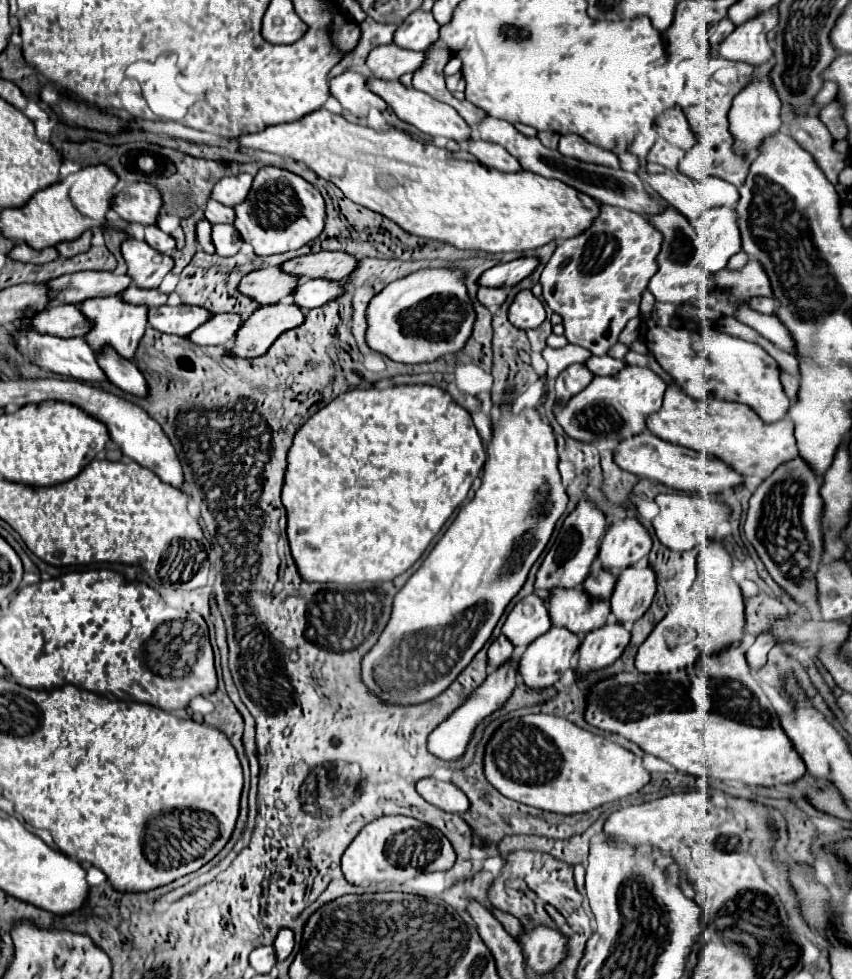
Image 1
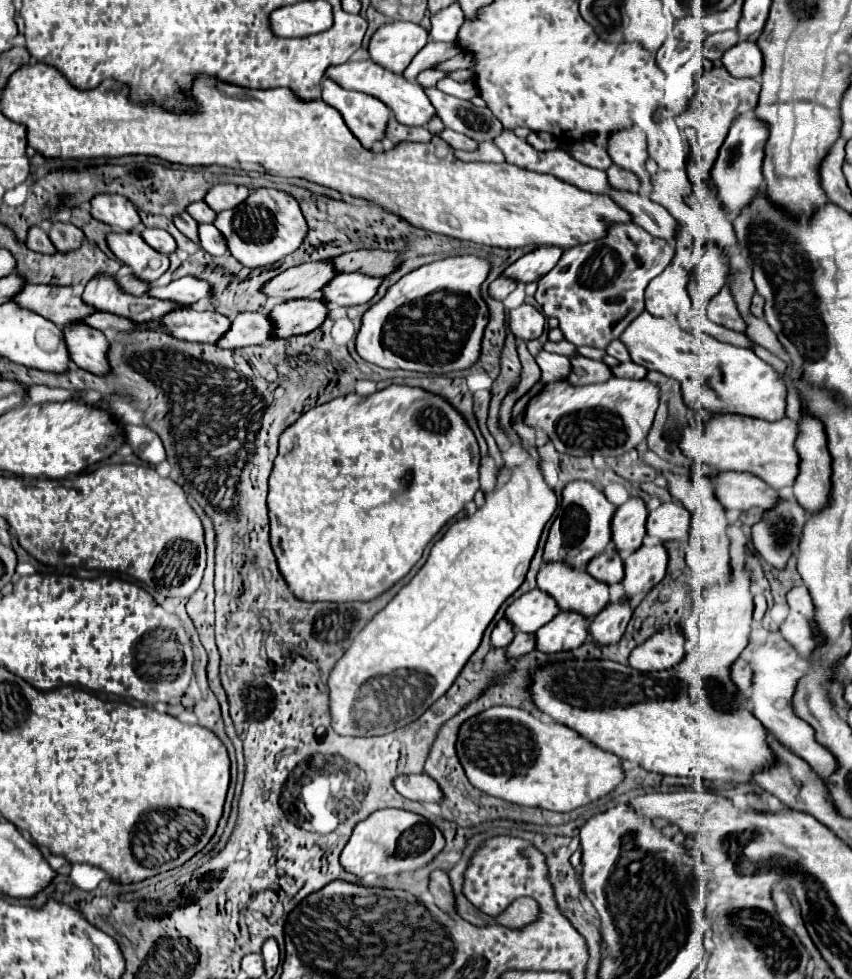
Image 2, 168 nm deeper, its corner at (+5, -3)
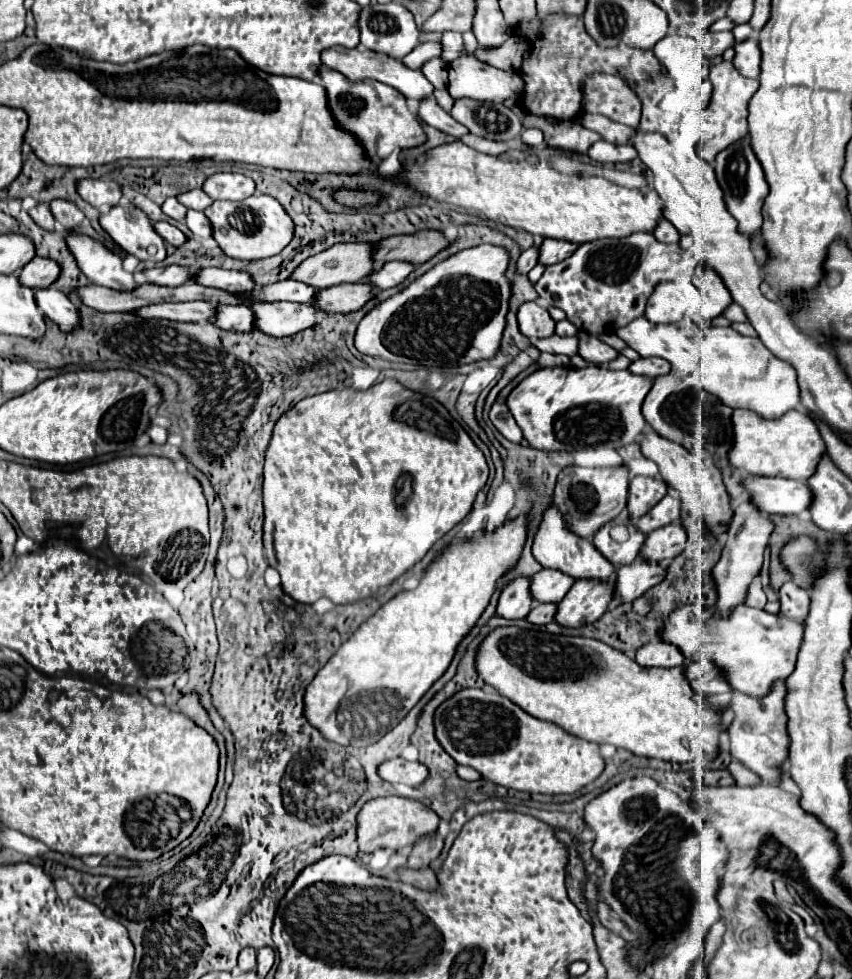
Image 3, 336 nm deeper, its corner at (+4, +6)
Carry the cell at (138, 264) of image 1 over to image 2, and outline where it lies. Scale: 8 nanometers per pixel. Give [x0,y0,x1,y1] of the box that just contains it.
[106,232,170,284]

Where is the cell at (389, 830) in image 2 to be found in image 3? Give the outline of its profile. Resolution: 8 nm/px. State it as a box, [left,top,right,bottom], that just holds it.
[357,797,441,853]

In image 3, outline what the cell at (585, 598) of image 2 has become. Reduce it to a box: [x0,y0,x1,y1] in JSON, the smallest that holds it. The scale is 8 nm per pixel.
[533,503,613,579]

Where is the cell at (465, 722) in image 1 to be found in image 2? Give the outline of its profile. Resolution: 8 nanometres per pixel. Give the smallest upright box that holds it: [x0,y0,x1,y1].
[506,632,534,660]

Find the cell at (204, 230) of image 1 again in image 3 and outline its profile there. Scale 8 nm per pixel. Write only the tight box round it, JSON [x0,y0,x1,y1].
[161,197,187,221]

